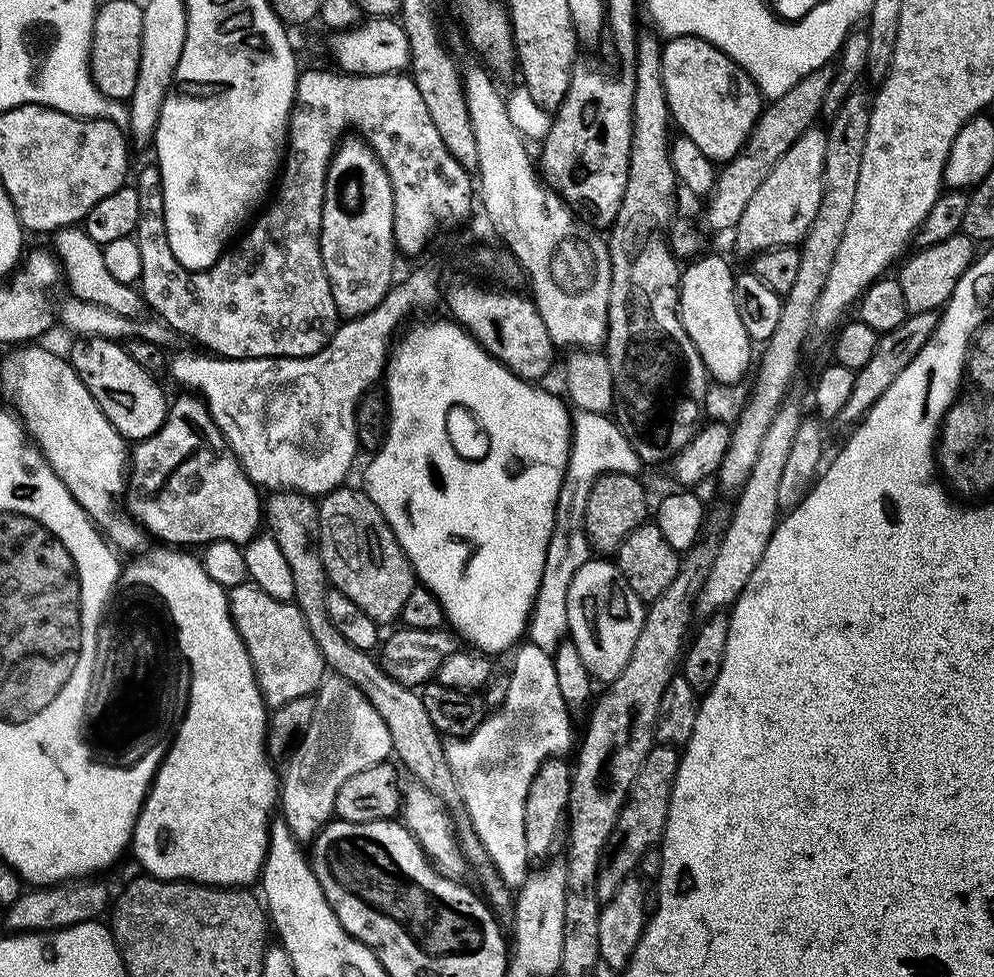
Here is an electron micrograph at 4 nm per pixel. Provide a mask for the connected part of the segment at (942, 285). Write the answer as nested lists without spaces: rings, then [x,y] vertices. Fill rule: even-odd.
[[[963,234],[946,238],[946,242],[938,242],[934,246],[916,250],[916,253],[904,265],[903,263],[899,265],[901,268],[898,273],[909,313],[934,312],[943,309],[948,299],[954,294],[954,286],[958,286],[962,274],[966,274],[966,270],[972,265],[977,255],[977,241]]]

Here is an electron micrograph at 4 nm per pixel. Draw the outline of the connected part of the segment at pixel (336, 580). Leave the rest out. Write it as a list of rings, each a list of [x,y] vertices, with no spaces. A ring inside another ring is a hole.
[[[341,486],[319,497],[318,547],[329,585],[346,594],[377,626],[399,621],[402,605],[410,590],[418,587],[416,571],[394,538],[384,516],[372,504],[366,492]]]

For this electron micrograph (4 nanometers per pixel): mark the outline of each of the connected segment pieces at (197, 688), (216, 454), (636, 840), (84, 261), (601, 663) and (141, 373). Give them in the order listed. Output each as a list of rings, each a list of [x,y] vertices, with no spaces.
[[[184,550],[164,551],[168,552],[152,552],[145,560],[133,559],[128,576],[140,576],[140,580],[156,584],[168,596],[168,604],[176,612],[176,624],[180,624],[184,652],[188,652],[188,660],[196,668],[196,684],[192,684],[192,712],[185,712],[175,739],[163,753],[148,797],[140,807],[130,852],[144,867],[141,869],[158,880],[187,880],[221,888],[252,886],[264,871],[272,811],[275,813],[278,808],[278,772],[272,769],[274,764],[267,745],[270,708],[256,685],[248,651],[228,613],[226,589],[206,574],[197,557],[195,560],[187,556]]]
[[[180,395],[184,396],[178,397],[177,400],[173,402],[172,409],[170,409],[169,412],[167,409],[166,418],[171,421],[173,426],[179,429],[186,429],[191,430],[192,432],[197,432],[198,434],[205,434],[205,441],[201,441],[196,446],[196,449],[191,451],[190,456],[186,458],[185,461],[182,461],[182,463],[171,473],[169,473],[168,476],[163,477],[162,484],[164,485],[162,485],[161,488],[153,494],[153,496],[138,497],[137,500],[133,502],[132,509],[130,509],[131,515],[149,537],[157,536],[158,539],[165,540],[165,542],[168,543],[165,545],[168,546],[188,546],[184,544],[200,544],[199,546],[207,546],[213,544],[214,542],[218,542],[219,540],[225,540],[231,544],[239,544],[244,546],[248,544],[248,542],[252,540],[252,538],[255,537],[262,528],[262,496],[259,496],[261,493],[258,491],[257,485],[252,483],[252,479],[244,473],[243,468],[240,466],[240,461],[237,460],[235,454],[232,452],[232,449],[228,447],[227,440],[224,439],[223,434],[220,432],[220,427],[212,421],[212,416],[208,413],[208,405],[205,404],[203,399],[200,399],[197,395]]]
[[[657,743],[650,750],[646,762],[640,768],[638,778],[632,783],[632,795],[624,804],[616,823],[608,847],[604,853],[604,861],[598,870],[598,898],[601,905],[610,902],[624,880],[633,875],[632,872],[644,860],[648,851],[655,849],[663,841],[666,818],[670,810],[672,787],[678,774],[681,753],[675,747]]]
[[[83,227],[62,228],[55,233],[54,240],[56,240],[54,255],[62,269],[63,277],[65,274],[72,286],[71,295],[75,299],[97,304],[119,316],[136,318],[141,315],[140,311],[145,311],[144,297],[133,285],[118,282],[110,274],[103,257],[103,247],[95,244],[90,238],[90,234],[84,232]]]
[[[589,558],[572,576],[570,590],[566,594],[566,618],[568,619],[567,635],[578,646],[578,655],[582,658],[582,666],[591,674],[593,681],[607,686],[626,670],[626,662],[630,662],[630,654],[634,654],[634,642],[638,642],[638,634],[642,630],[642,622],[646,611],[645,601],[630,590],[615,563],[608,558]]]
[[[103,336],[76,343],[80,344],[73,346],[70,363],[114,430],[128,442],[146,440],[155,434],[162,420],[162,408],[160,412],[160,384],[151,376],[153,373],[138,366],[123,343],[105,340]]]

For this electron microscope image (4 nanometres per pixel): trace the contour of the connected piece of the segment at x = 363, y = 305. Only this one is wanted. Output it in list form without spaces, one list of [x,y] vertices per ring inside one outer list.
[[[348,134],[336,145],[336,153],[326,174],[324,205],[320,227],[320,253],[326,278],[330,282],[330,294],[334,294],[334,306],[341,317],[351,318],[374,310],[393,288],[398,249],[394,238],[394,190],[390,186],[388,171],[376,157],[376,151],[356,134]]]

